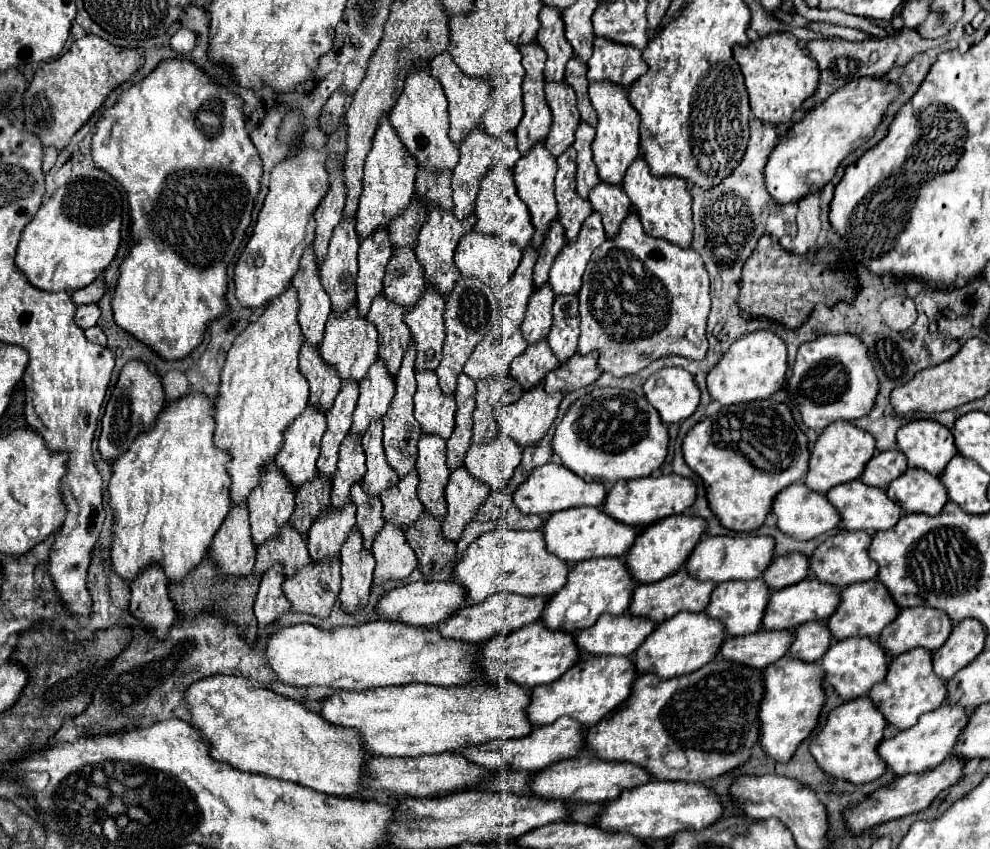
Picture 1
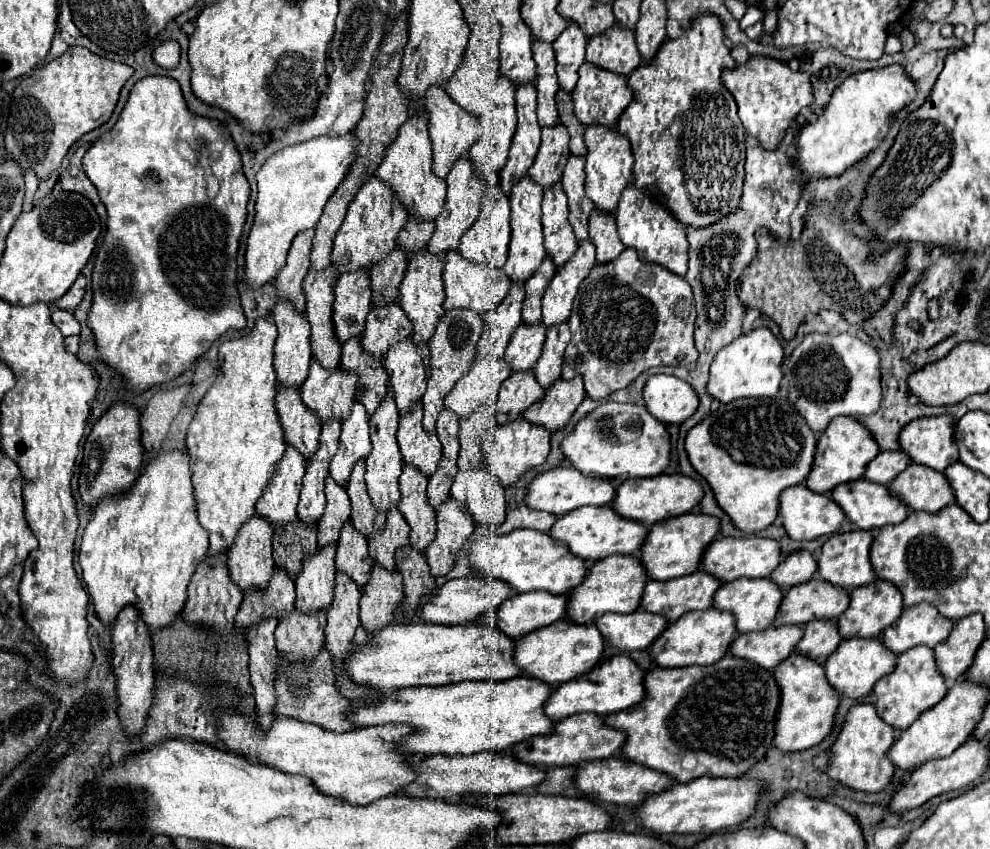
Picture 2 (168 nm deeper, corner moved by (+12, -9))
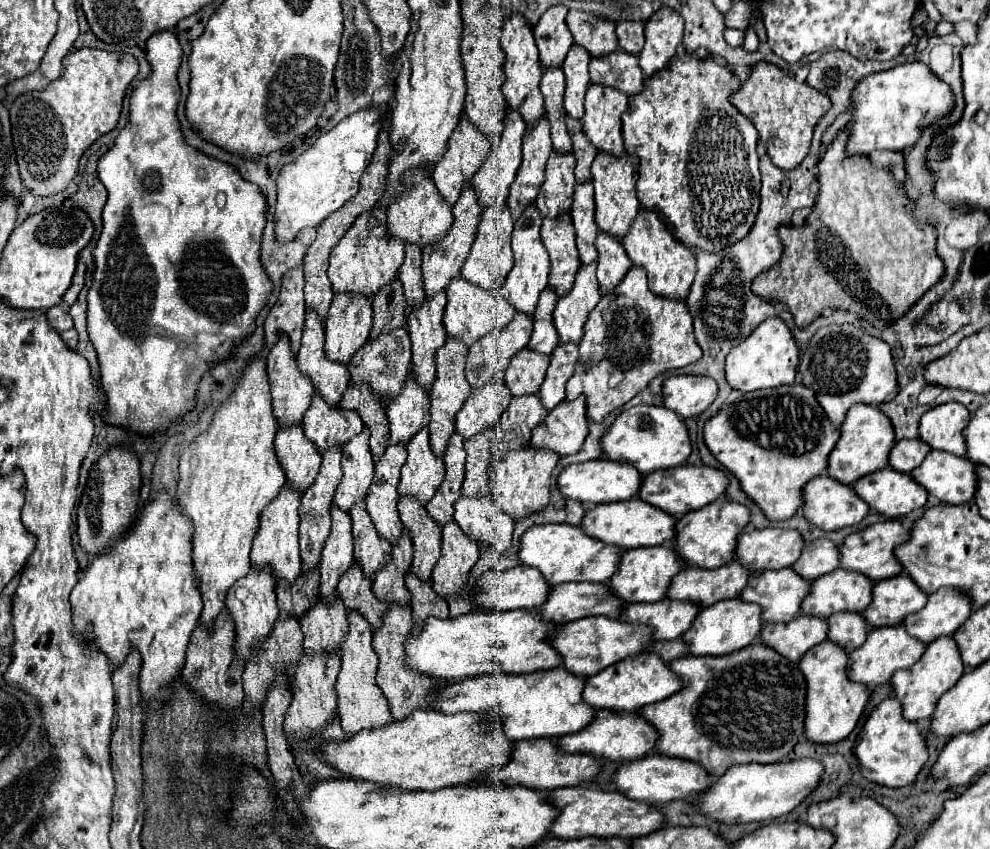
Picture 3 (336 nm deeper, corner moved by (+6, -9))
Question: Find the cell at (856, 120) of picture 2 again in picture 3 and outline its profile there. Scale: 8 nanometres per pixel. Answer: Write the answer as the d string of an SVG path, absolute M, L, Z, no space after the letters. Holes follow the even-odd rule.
M904 62L892 70L882 70L862 78L852 96L850 122L846 124L848 154L868 154L872 150L906 150L914 146L920 136L922 126L934 122L940 116L946 116L954 106L952 90L938 80L932 70L922 62Z

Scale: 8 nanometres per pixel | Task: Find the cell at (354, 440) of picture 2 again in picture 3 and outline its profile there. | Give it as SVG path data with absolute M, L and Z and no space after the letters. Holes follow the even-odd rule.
M364 428L358 436L350 438L342 446L342 470L344 470L344 476L342 476L340 486L336 488L334 502L346 512L358 500L366 498L368 486L372 484L374 460L370 456L368 436L370 436L370 432L366 432L366 428Z

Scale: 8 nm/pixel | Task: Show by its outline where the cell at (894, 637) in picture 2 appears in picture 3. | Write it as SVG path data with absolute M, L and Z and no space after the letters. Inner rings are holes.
M940 588L934 592L934 596L928 598L926 606L920 612L906 616L902 624L912 638L930 644L940 636L954 634L970 616L970 612L972 604L962 592Z

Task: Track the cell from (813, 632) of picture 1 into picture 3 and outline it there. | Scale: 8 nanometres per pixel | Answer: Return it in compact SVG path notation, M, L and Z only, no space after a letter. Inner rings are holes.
M836 612L828 618L828 640L840 648L852 652L858 648L868 634L868 624L860 614L854 612Z

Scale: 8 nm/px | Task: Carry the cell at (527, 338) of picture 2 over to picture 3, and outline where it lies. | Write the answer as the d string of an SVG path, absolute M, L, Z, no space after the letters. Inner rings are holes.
M528 346L522 348L522 352L514 356L506 370L506 384L512 396L536 394L540 384L544 382L548 360L550 356L542 356L540 352L534 352Z

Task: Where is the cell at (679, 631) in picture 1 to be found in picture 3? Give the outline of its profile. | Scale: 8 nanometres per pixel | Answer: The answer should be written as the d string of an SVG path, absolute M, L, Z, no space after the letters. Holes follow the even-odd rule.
M732 598L732 600L720 600L710 608L702 608L694 618L692 626L684 632L682 640L692 656L726 656L750 646L758 638L760 628L762 620L758 604L748 604L738 598Z

